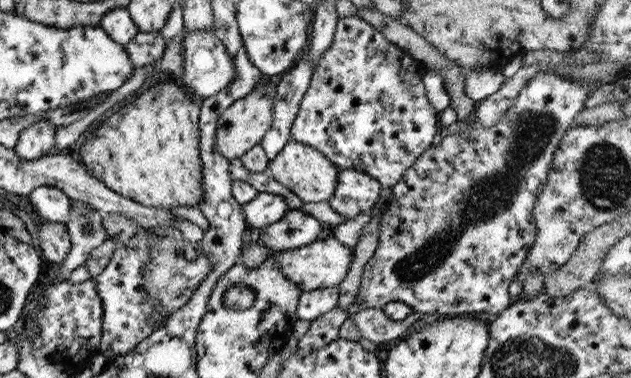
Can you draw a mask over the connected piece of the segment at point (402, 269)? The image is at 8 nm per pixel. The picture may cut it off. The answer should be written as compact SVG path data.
M538 72L522 86L514 106L504 112L504 118L501 118L501 121L495 126L482 126L476 120L475 114L468 119L469 134L471 134L471 138L475 139L474 143L469 143L465 139L465 135L461 137L458 130L452 129L445 132L434 146L421 154L411 165L411 168L405 171L399 182L392 186L393 198L379 222L379 244L369 262L365 264L361 285L356 295L356 298L360 298L360 308L382 309L388 302L405 302L416 312L423 314L457 315L465 312L487 312L492 316L492 319L503 312L512 303L507 289L516 278L517 269L525 262L527 253L535 242L537 232L533 219L533 208L535 208L535 202L537 202L539 194L542 193L543 185L547 180L551 159L566 130L574 124L579 112L585 108L585 100L589 93L595 91L602 84L603 82L599 80L590 82L590 84L577 84L562 76L561 73Z

